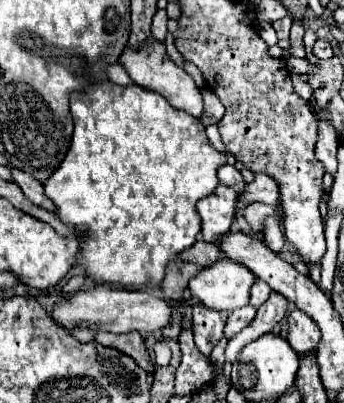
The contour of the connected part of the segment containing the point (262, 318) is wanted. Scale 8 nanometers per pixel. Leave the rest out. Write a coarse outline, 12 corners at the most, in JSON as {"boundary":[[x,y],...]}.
{"boundary":[[272,291],[256,319],[226,347],[234,363],[244,345],[270,333],[286,317],[288,301]]}

